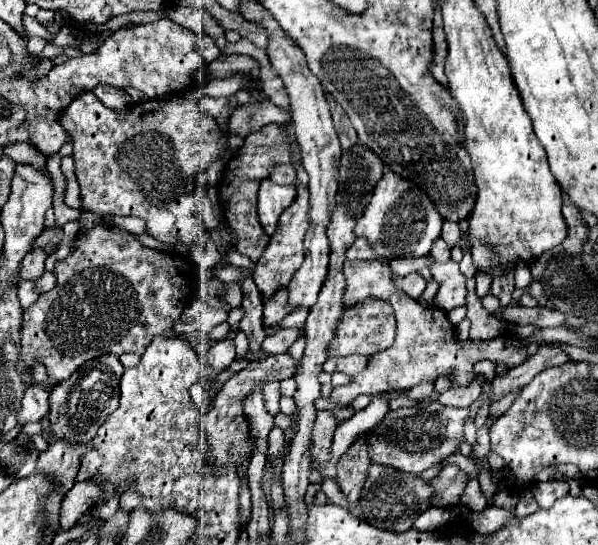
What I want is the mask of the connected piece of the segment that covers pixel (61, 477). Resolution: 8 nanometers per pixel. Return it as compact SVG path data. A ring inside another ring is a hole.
M53 441L37 461L37 473L51 473L59 481L59 487L71 489L79 473L81 455L93 449L93 443L71 445L65 441Z

